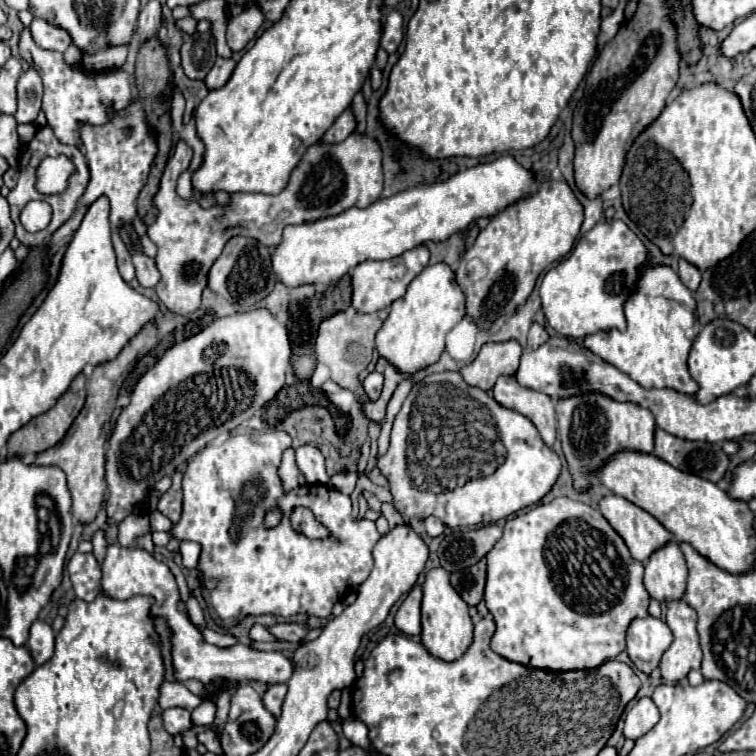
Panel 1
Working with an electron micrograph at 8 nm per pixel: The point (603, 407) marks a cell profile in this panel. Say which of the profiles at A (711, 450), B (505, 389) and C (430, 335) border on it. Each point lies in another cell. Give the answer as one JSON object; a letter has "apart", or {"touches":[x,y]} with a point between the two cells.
{"A":{"touches":[653,439]},"B":{"touches":[556,418]},"C":"apart"}

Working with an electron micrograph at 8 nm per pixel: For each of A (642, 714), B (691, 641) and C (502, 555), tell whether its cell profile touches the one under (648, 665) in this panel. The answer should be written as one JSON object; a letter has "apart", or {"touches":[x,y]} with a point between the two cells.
{"A":"apart","B":{"touches":[669,644]},"C":{"touches":[628,627]}}

